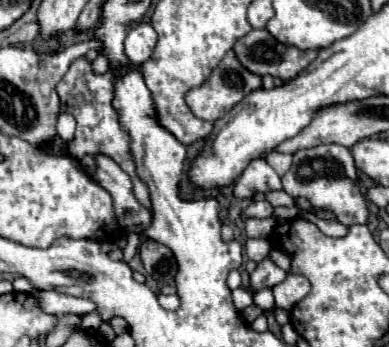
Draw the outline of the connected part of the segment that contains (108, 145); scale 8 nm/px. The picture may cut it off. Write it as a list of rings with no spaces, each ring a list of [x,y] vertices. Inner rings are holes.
[[[78,57],[76,61],[72,61],[68,73],[62,77],[62,81],[58,83],[56,91],[60,95],[62,101],[62,111],[64,113],[72,113],[76,117],[76,133],[74,139],[68,143],[68,151],[72,157],[84,157],[84,155],[106,155],[110,159],[114,159],[132,179],[134,179],[134,193],[136,199],[144,205],[150,207],[150,195],[148,195],[148,187],[144,181],[140,181],[136,177],[136,167],[130,155],[130,139],[128,133],[120,127],[118,123],[118,113],[112,107],[112,97],[114,97],[114,77],[120,71],[108,71],[104,75],[96,75],[92,73],[90,61],[86,61],[84,57]]]

